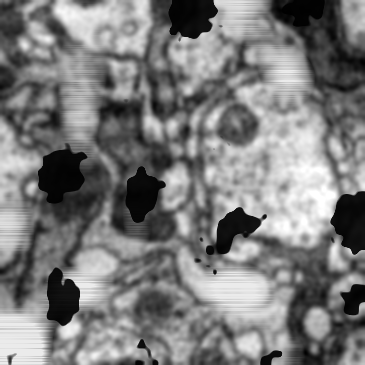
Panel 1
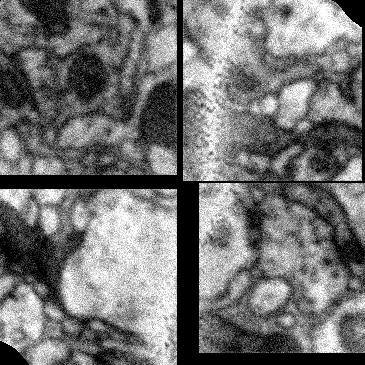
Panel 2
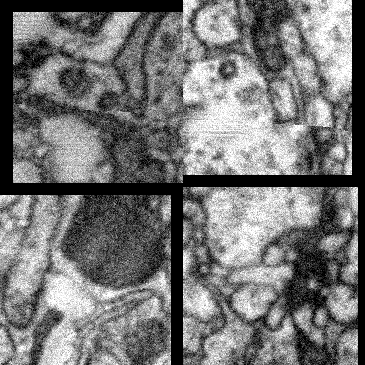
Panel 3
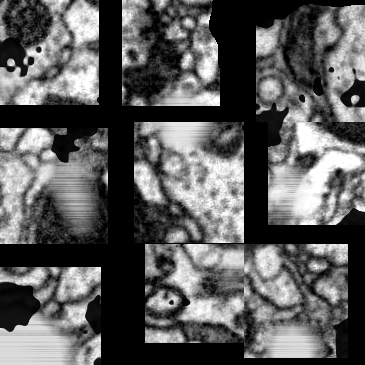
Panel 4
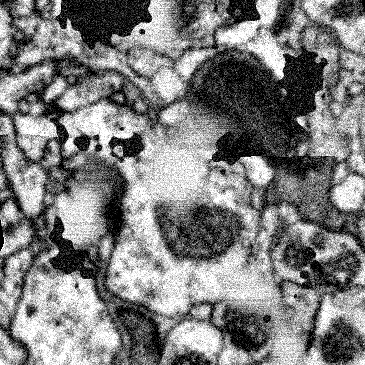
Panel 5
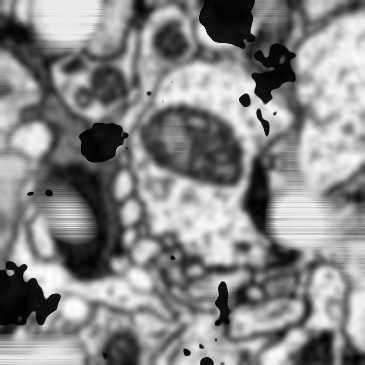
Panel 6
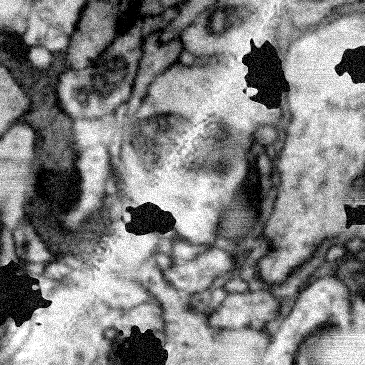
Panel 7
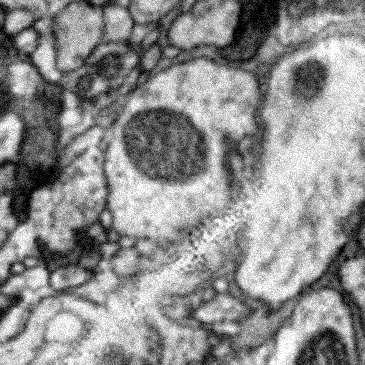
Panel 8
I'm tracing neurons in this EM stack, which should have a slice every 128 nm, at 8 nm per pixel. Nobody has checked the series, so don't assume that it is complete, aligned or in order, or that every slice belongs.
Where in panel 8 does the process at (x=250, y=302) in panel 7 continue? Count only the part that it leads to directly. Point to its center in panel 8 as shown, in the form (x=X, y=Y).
(x=225, y=308)

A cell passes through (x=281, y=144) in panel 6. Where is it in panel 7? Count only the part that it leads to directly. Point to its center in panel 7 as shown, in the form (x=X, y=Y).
(x=267, y=136)

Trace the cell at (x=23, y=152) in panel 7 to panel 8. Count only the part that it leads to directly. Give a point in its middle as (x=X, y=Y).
(x=5, y=147)

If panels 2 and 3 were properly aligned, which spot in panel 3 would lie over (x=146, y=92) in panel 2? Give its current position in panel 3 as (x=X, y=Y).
(x=129, y=279)

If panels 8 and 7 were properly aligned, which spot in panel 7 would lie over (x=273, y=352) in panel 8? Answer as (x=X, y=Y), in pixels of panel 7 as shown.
(x=271, y=351)

